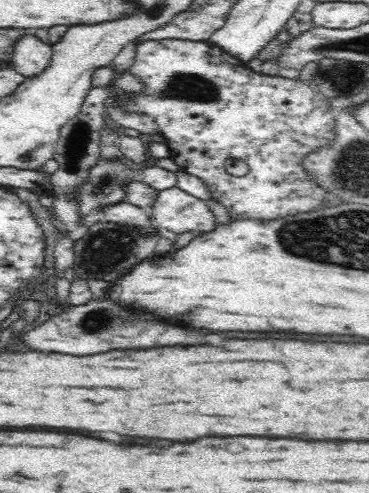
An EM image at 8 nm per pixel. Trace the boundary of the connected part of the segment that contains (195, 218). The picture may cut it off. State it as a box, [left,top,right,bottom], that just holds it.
[149,187,216,232]

